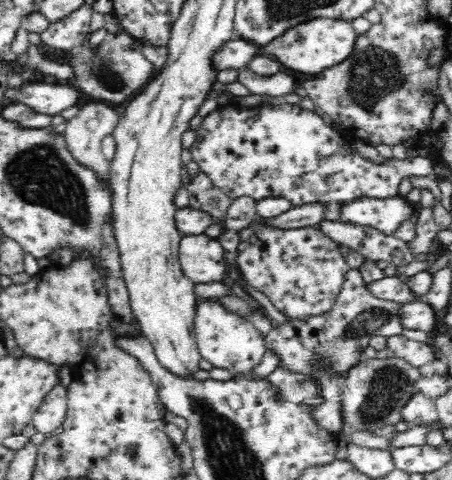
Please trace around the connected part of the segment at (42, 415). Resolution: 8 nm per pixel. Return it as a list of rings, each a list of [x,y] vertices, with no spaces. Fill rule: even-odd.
[[[61,383],[54,385],[34,411],[31,424],[40,433],[55,433],[62,427],[67,411],[67,388]]]

